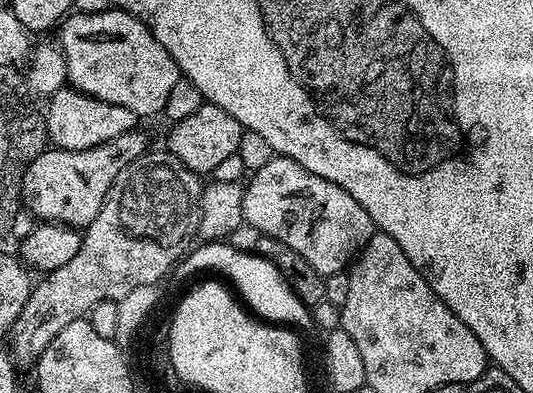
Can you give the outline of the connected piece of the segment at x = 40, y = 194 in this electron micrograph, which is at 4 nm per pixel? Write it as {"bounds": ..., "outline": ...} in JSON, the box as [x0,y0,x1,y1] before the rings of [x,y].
{"bounds":[22,128,149,227],"outline":[[[139,128],[131,129],[118,135],[118,139],[110,139],[86,151],[45,148],[24,173],[22,201],[26,209],[44,223],[87,227],[98,215],[116,176],[131,161],[149,152],[148,137],[140,132]]]}

